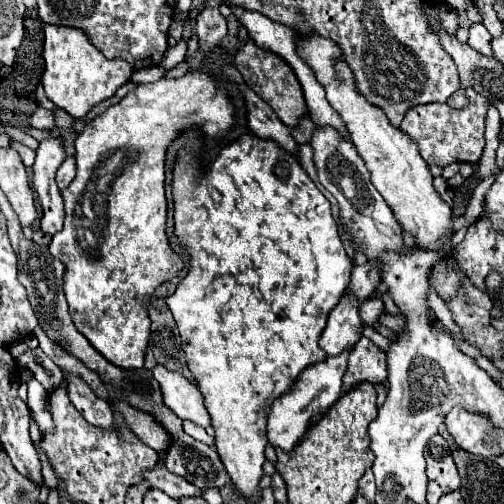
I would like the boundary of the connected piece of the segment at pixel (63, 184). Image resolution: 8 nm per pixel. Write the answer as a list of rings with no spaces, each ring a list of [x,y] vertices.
[[[68,156],[62,162],[62,166],[58,168],[58,172],[56,172],[56,184],[58,184],[58,188],[60,190],[68,188],[68,184],[74,180],[74,176],[76,176],[76,162],[74,162],[72,156]]]

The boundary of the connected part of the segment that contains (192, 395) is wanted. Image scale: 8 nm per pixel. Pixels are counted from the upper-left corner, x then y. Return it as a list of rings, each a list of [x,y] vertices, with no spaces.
[[[156,366],[154,378],[158,380],[168,406],[182,420],[190,420],[202,428],[210,426],[210,414],[202,402],[200,390],[190,384],[182,374],[170,372],[164,366]]]

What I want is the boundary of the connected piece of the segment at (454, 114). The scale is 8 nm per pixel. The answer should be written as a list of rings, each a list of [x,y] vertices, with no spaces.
[[[470,90],[470,104],[462,110],[450,108],[448,104],[420,104],[406,112],[400,128],[406,130],[420,148],[422,158],[428,164],[436,164],[440,168],[452,162],[472,162],[476,164],[484,150],[484,122],[486,122],[488,100]]]

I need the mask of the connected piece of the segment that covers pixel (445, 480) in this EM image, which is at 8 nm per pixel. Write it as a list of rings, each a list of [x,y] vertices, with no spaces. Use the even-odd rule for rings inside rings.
[[[444,440],[442,452],[438,448],[432,448],[430,452],[426,452],[426,462],[428,462],[428,466],[426,466],[428,480],[436,480],[444,492],[458,490],[460,476],[458,476],[456,464],[452,460],[452,452],[450,452],[446,440]]]

